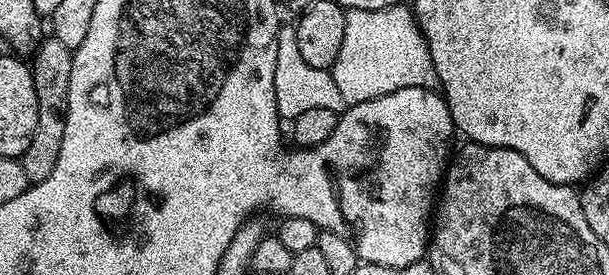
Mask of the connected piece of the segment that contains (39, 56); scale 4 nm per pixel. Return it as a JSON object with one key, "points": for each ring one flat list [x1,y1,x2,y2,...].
{"points":[[52,37,42,38,31,56,35,101,37,102,35,133,31,133,31,145,27,145,25,152,19,156,19,161,23,165,23,173,29,178,30,184,51,177,51,169,55,169,55,161,59,161,59,149,63,145,63,129,67,129,72,64,73,52,67,49,67,45,63,45]]}

